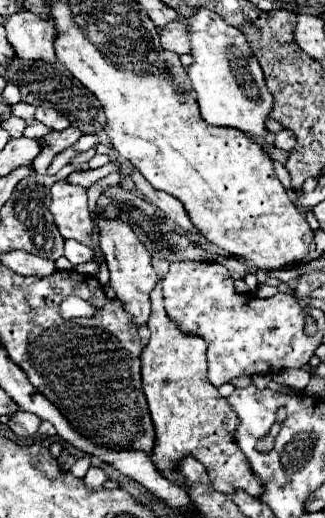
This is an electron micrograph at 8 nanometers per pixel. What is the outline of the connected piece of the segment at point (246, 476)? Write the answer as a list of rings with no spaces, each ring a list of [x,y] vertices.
[[[160,281],[152,295],[152,315],[148,321],[148,329],[152,333],[148,347],[142,351],[142,385],[144,395],[148,399],[148,411],[154,423],[156,443],[150,453],[154,465],[164,473],[166,479],[174,483],[182,483],[182,475],[176,473],[176,465],[192,455],[200,463],[206,465],[208,475],[216,491],[226,495],[234,495],[234,491],[244,489],[246,493],[260,497],[264,491],[258,483],[260,479],[250,469],[248,459],[234,443],[234,431],[238,427],[238,417],[228,405],[218,389],[206,377],[206,341],[196,335],[182,333],[166,315],[162,303],[162,285]]]

